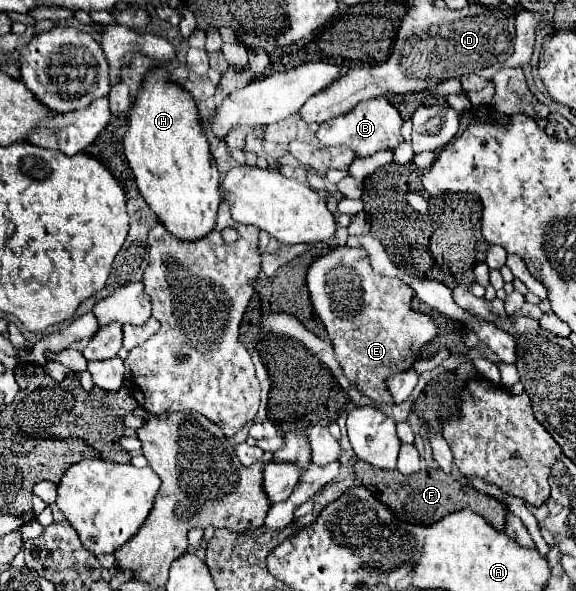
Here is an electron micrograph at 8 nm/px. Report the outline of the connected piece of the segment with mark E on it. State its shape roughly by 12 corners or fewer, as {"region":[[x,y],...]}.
{"region":[[364,247],[308,269],[346,377],[392,405],[384,379],[436,337],[416,291]]}

